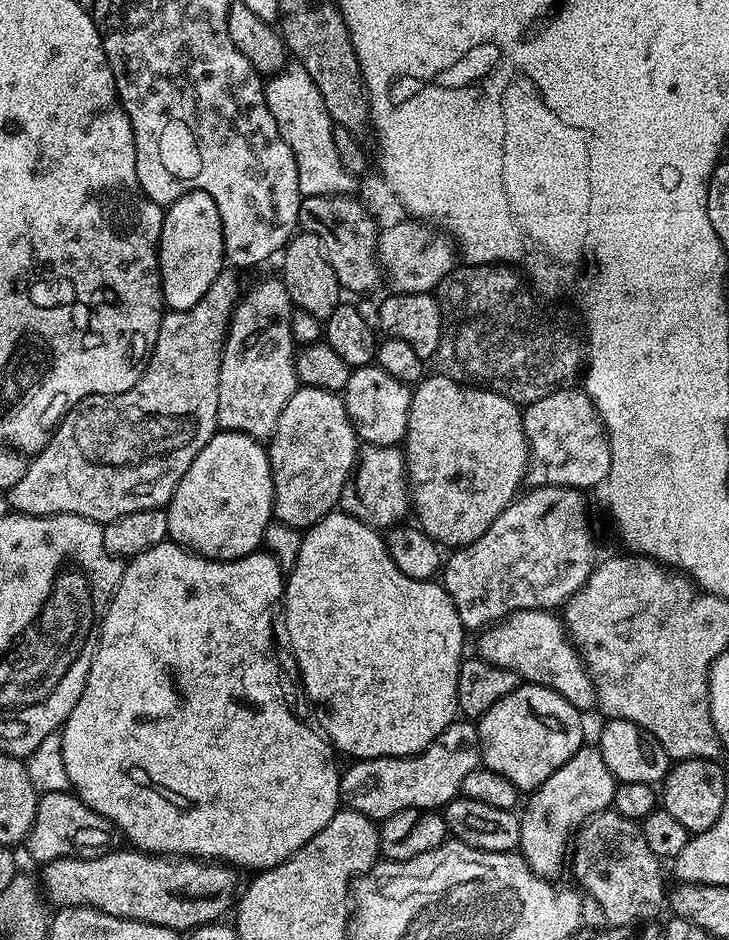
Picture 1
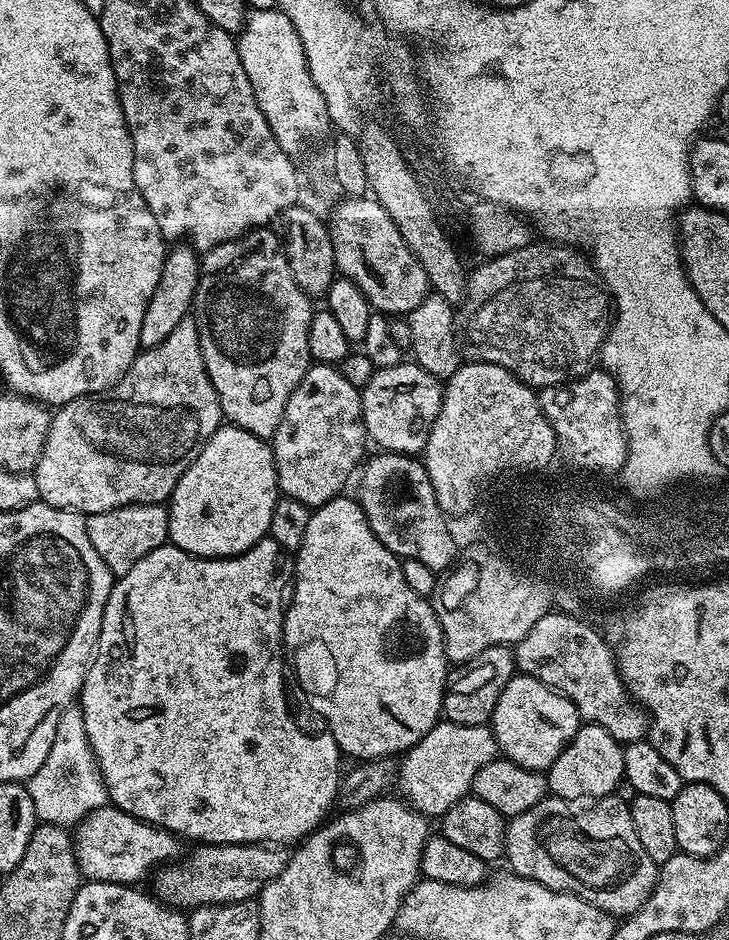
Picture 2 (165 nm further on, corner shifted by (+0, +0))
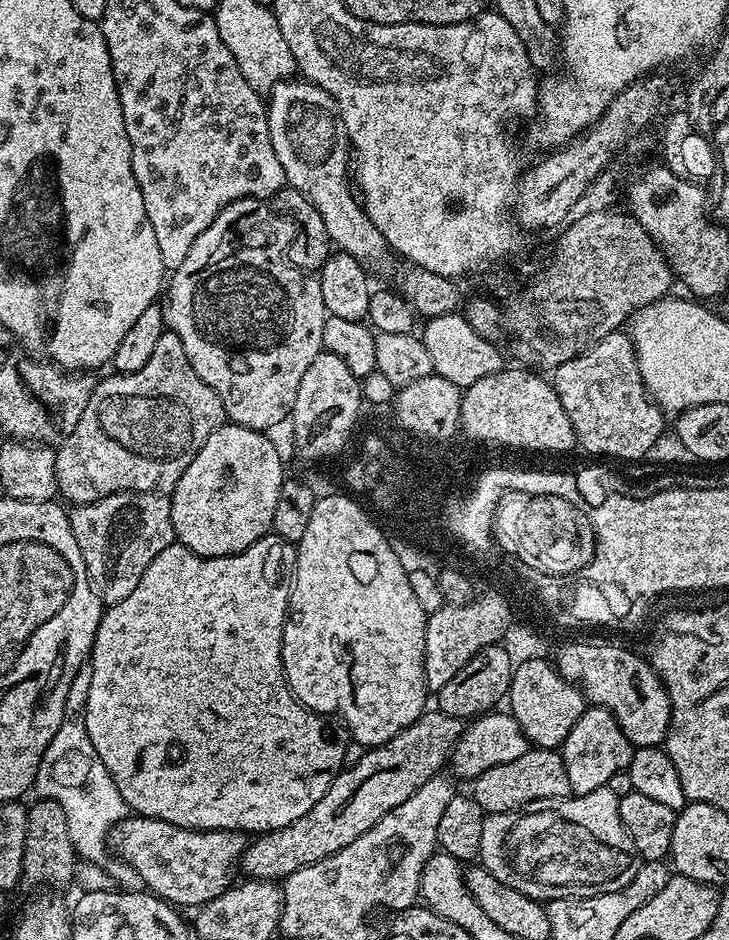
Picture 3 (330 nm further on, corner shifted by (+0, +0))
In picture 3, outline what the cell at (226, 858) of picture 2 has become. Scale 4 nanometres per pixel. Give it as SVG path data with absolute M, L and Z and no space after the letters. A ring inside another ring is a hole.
M439 710L425 711L424 715L418 717L410 727L402 730L394 738L390 738L390 742L369 747L365 751L368 752L365 756L358 757L353 764L351 761L336 775L326 794L322 794L322 798L318 798L318 802L314 802L314 806L310 806L310 810L302 814L302 818L290 822L290 826L282 826L273 832L259 833L253 839L256 841L253 844L251 841L245 847L244 853L240 855L239 871L245 872L243 875L253 880L283 882L290 874L314 862L322 862L322 858L330 858L330 854L338 854L338 850L350 846L354 838L362 838L362 834L366 834L366 830L370 830L370 826L374 826L378 818L386 818L386 814L390 814L394 806L402 806L402 802L406 802L406 798L410 798L414 790L426 786L426 782L430 782L430 778L443 769L440 767L443 764L445 767L449 763L452 748L460 741L465 727L465 721L454 718L450 714Z

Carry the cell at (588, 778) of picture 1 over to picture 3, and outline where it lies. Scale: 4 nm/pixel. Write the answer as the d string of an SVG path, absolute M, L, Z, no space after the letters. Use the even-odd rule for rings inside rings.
M595 706L585 707L574 730L570 730L562 745L566 776L570 778L573 793L581 796L605 787L613 774L627 769L632 760L633 751L634 745L626 738L614 714L610 714L610 710Z

